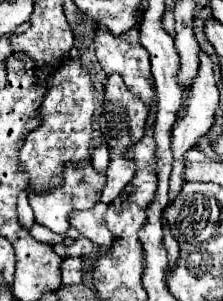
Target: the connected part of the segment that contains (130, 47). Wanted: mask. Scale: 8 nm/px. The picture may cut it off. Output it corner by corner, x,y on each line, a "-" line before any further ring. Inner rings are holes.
97,28
97,36
95,36
95,54
97,60
101,64
101,68
105,70
107,76
111,74
121,74
125,86
149,108
151,100
153,100
153,76
151,76
151,64
149,64
149,54
145,52
145,48
139,42
139,32
137,28
131,28
129,32
121,34
121,36
113,36
109,34
105,28

